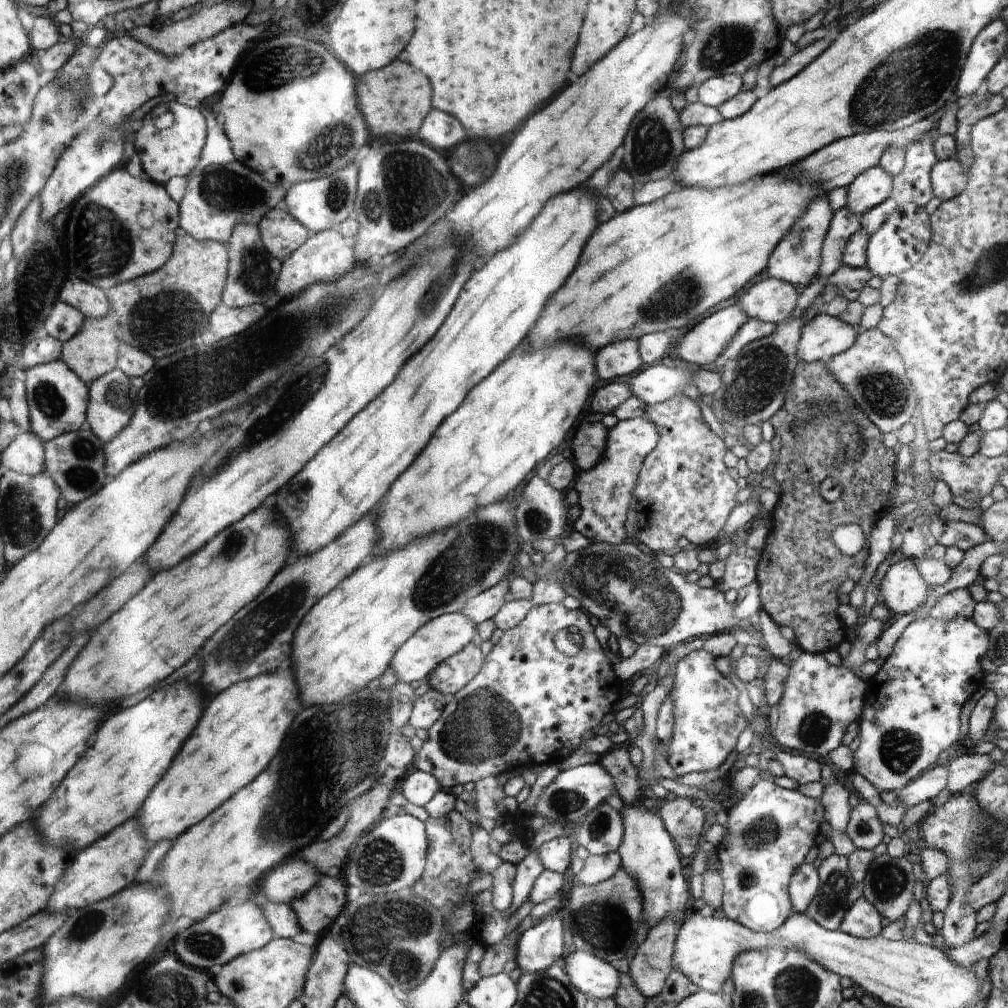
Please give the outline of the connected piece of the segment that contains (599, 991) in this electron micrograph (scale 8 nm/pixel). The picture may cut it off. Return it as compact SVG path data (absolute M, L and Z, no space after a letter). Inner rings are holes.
M572 950L563 963L571 983L588 998L613 998L619 991L619 972L594 954Z

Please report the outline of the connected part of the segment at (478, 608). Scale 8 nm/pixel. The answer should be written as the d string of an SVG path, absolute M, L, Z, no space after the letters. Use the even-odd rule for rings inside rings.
M504 578L495 587L487 591L480 592L475 599L472 599L467 607L464 608L463 614L470 617L476 625L498 615L500 608L506 603L506 594L510 590L509 583L511 578Z

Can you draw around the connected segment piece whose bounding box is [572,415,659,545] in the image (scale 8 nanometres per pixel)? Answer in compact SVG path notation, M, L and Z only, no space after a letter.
M646 415L620 421L609 431L606 456L602 461L591 470L578 471L576 484L572 484L572 489L578 493L581 514L574 528L591 543L618 545L626 540L626 510L630 500L634 498L634 486L638 483L644 458L656 448L658 439L659 429Z

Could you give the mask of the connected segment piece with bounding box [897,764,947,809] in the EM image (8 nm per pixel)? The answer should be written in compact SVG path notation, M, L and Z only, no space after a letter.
M945 764L932 768L929 772L924 772L920 779L909 783L900 793L898 800L904 806L911 807L932 801L946 787L947 769Z

